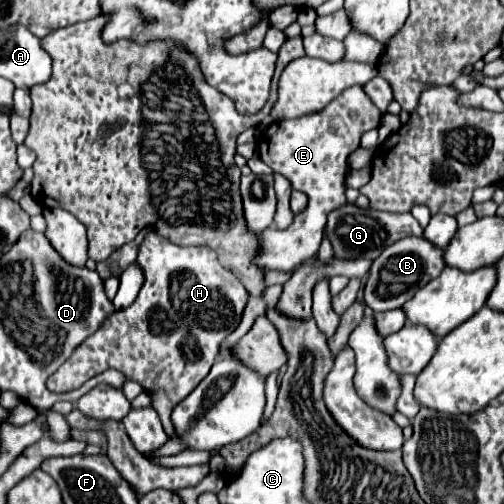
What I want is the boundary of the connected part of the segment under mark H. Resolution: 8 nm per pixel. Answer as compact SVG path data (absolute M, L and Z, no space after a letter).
M147 232L139 246L139 254L137 254L135 262L141 266L143 278L145 278L135 302L129 308L117 310L115 314L111 314L105 320L105 324L93 336L89 336L71 354L71 358L47 380L47 388L51 392L69 392L69 390L85 384L89 378L93 378L109 368L115 368L115 370L123 372L129 380L137 380L147 392L155 392L155 394L151 394L153 408L157 410L167 436L177 438L177 434L173 434L171 410L181 400L185 400L191 394L191 390L195 390L197 384L209 374L209 370L219 354L221 342L239 326L243 308L249 300L249 294L247 294L245 286L229 270L225 270L219 264L217 254L213 250L209 250L207 246L177 246L171 240L167 240L155 232Z

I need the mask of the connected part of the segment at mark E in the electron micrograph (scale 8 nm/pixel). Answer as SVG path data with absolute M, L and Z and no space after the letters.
M363 86L347 88L325 110L301 116L297 120L273 122L257 142L261 160L277 174L285 176L293 190L301 190L309 196L307 208L295 216L287 230L271 226L261 234L261 248L255 262L265 270L293 270L305 258L313 258L323 240L323 228L327 216L345 204L345 176L349 172L347 158L361 144L361 134L371 128L379 128L383 112L373 106Z

